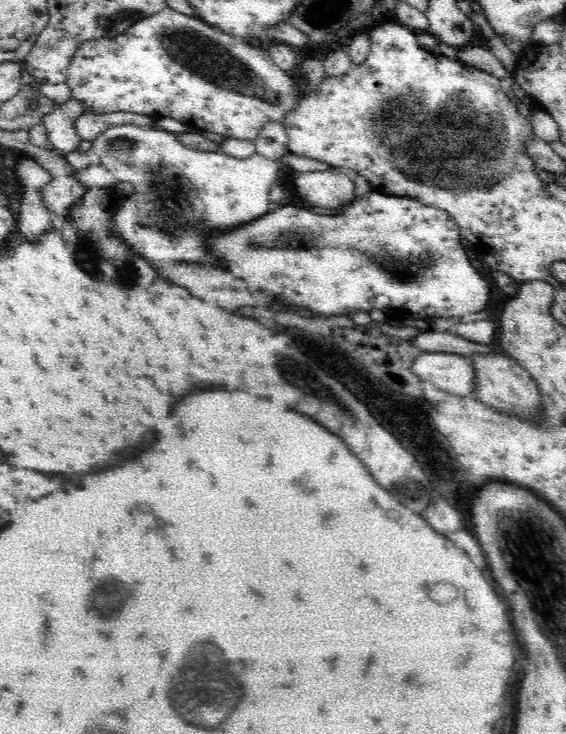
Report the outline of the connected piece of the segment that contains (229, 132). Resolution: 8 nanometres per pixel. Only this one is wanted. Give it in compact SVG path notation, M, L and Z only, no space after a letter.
M168 6L156 14L144 17L139 21L136 20L136 22L122 34L110 38L102 37L87 40L80 43L69 64L66 80L60 93L63 98L67 96L79 100L82 106L85 106L85 112L93 112L94 114L110 114L110 112L147 114L148 116L160 118L164 123L176 126L177 128L186 126L186 128L206 133L214 138L234 138L238 140L252 140L253 142L256 142L256 138L258 138L262 130L264 130L264 125L270 124L271 122L280 122L283 124L283 116L297 105L300 98L296 77L282 70L279 66L276 66L267 50L248 45L248 43L243 42L238 37L218 30L218 27L207 25L203 20L198 18L198 16L191 17Z

